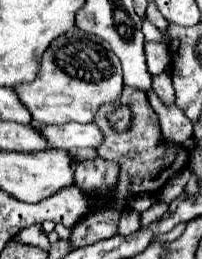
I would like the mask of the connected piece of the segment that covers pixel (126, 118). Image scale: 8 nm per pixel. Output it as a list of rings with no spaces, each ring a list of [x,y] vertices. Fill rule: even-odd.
[[[120,106],[120,108],[116,108],[116,110],[108,116],[108,120],[110,120],[110,124],[112,124],[112,128],[114,128],[114,130],[124,132],[124,130],[128,130],[128,128],[130,128],[132,112],[130,112],[130,108],[128,108],[128,106]]]

